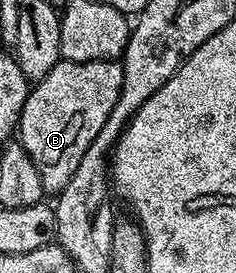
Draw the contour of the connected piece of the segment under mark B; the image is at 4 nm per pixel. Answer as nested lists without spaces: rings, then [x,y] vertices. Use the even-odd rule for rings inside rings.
[[[59,60],[42,80],[31,87],[28,98],[22,107],[16,129],[17,139],[24,146],[28,158],[32,158],[32,166],[40,173],[43,193],[57,194],[68,186],[72,174],[76,174],[76,166],[80,166],[80,158],[92,146],[96,134],[100,134],[100,126],[108,122],[108,114],[112,114],[112,106],[116,106],[116,98],[120,98],[122,85],[122,65],[118,60],[93,60],[92,62],[72,62]]]

